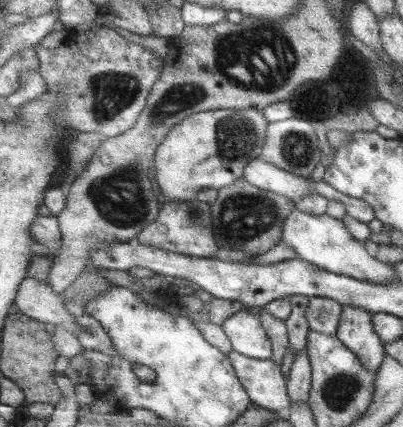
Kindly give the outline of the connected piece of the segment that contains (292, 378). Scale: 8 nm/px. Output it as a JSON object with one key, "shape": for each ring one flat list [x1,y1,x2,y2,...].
{"shape":[[302,348,302,352,293,358,288,379,285,380,286,394,290,398,290,404,309,401,310,377,310,362,308,362,306,350]]}

